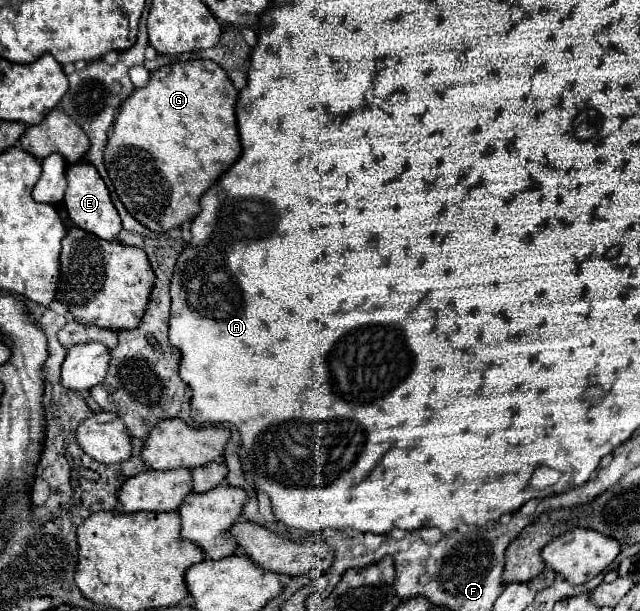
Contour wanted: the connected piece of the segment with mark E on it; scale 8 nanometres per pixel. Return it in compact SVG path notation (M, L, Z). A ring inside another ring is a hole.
M88 162L68 164L66 180L68 180L68 188L66 188L64 204L66 204L68 216L72 218L72 222L78 228L84 228L86 232L96 234L102 240L116 240L118 232L122 230L122 222L120 222L116 206L112 204L112 198L110 198L110 192L106 188L104 180L98 176L98 170L94 166L90 166Z

